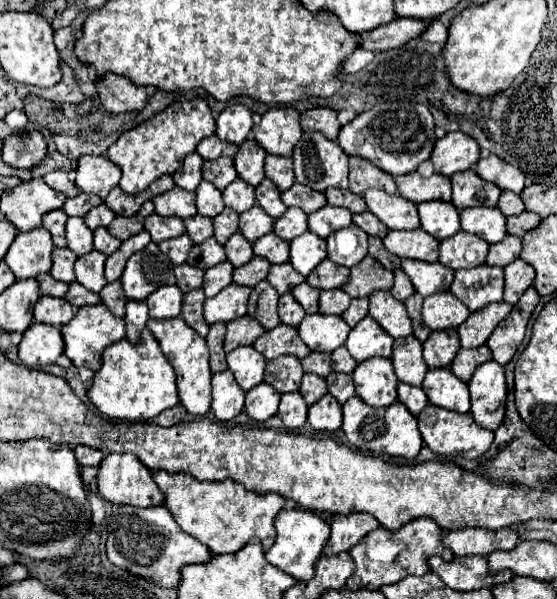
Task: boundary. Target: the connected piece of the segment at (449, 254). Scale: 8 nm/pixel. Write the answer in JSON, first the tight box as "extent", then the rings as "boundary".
{"extent":[440,230,488,270],"boundary":[[[462,230],[440,242],[440,264],[452,270],[476,268],[484,264],[486,254],[488,254],[488,244],[480,236]]]}

